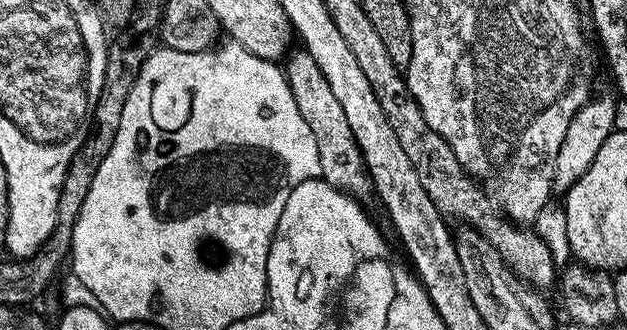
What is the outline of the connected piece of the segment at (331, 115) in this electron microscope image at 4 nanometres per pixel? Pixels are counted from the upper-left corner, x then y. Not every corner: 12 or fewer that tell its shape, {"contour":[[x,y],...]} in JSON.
{"contour":[[302,47],[285,72],[319,177],[363,199],[371,172],[317,59]]}

